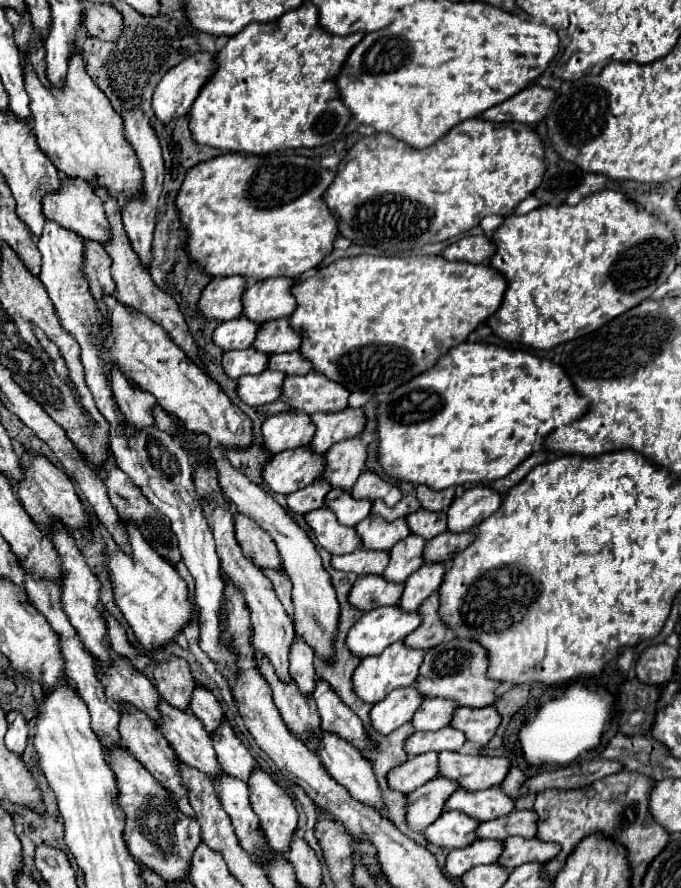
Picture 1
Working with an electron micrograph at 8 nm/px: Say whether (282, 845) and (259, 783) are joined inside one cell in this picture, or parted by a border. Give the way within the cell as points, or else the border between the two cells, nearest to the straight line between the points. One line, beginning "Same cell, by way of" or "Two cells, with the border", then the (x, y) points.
Same cell, by way of (274, 826)

